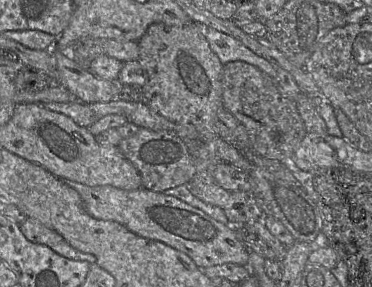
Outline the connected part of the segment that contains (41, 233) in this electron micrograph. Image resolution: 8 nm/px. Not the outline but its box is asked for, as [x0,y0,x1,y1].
[20,217,96,265]

